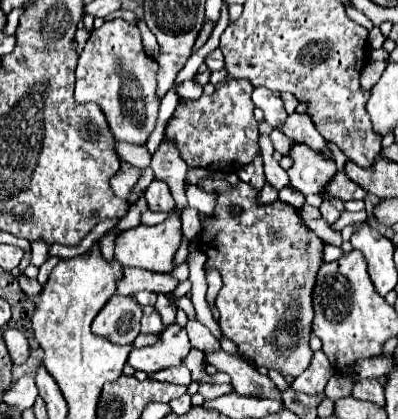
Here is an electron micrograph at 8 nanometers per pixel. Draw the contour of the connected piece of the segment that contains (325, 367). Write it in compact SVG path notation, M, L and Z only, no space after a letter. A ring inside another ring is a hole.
M317 351L317 353L314 353L311 367L305 373L301 373L299 377L295 377L295 381L291 383L291 387L295 391L307 393L307 395L317 395L317 393L321 393L325 389L325 385L331 379L333 373L335 373L335 369L325 359L325 353Z

